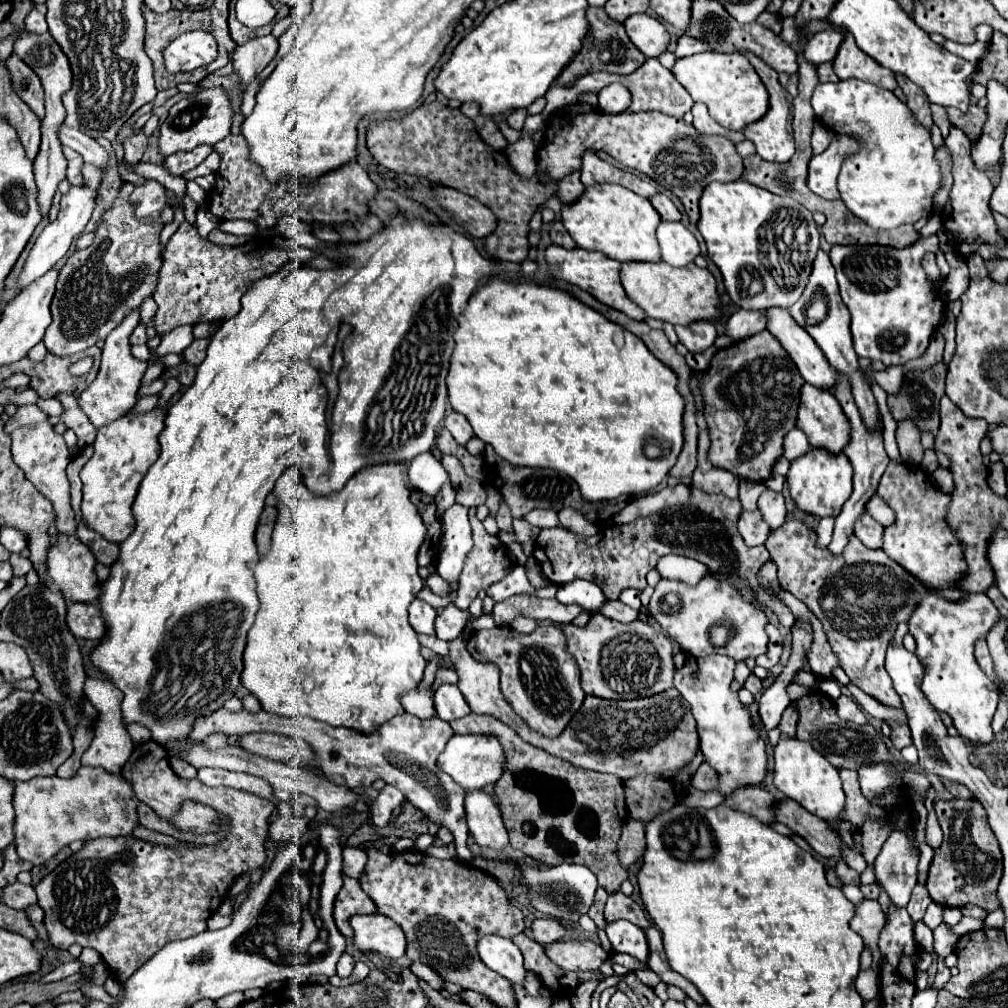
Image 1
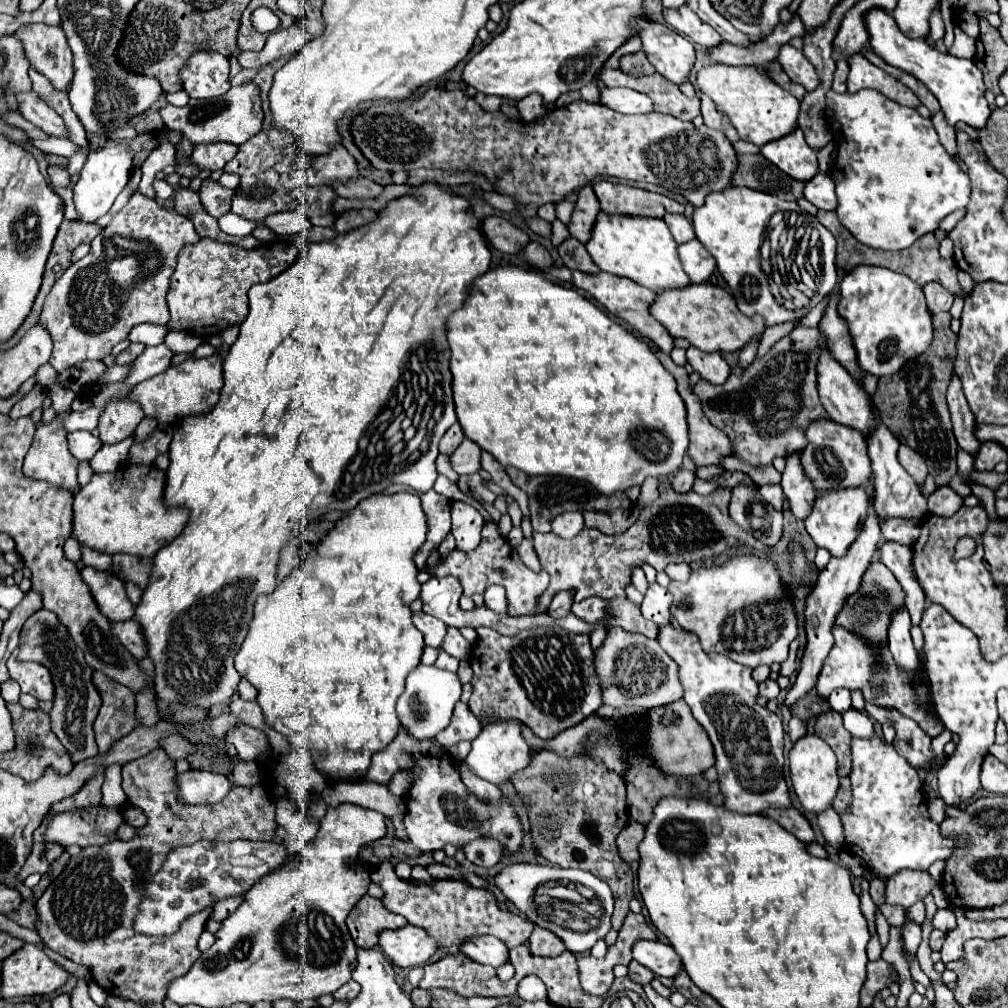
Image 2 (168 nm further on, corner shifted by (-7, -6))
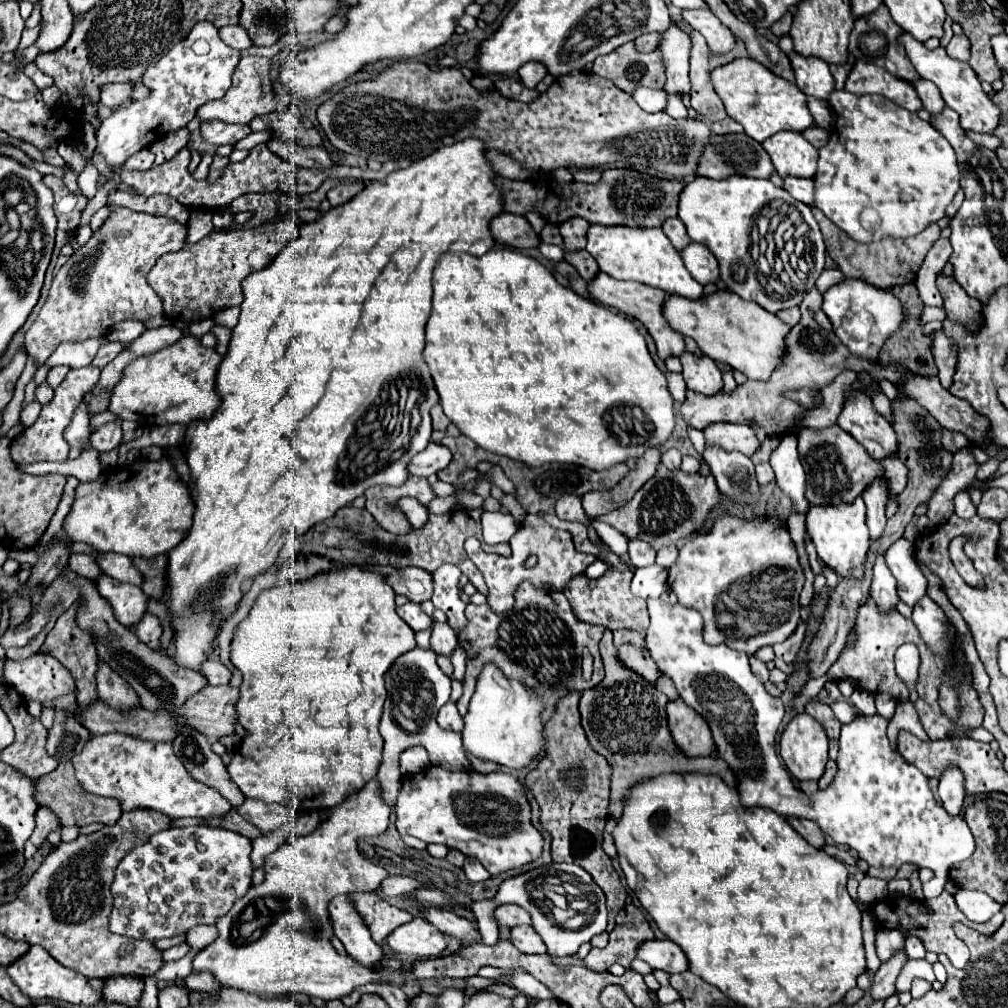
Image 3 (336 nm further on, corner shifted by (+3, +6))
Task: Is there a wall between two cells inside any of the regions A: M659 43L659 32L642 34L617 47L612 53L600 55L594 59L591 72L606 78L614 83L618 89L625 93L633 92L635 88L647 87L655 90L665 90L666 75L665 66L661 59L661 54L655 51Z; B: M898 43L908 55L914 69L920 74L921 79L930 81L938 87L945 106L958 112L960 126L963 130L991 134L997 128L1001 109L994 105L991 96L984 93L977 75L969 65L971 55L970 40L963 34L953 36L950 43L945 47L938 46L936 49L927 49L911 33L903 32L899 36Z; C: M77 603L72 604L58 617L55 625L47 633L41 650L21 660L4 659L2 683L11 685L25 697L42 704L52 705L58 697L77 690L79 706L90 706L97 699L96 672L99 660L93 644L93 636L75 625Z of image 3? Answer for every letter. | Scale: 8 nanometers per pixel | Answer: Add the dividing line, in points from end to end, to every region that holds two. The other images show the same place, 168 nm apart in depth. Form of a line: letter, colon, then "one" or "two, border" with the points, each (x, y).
A: two, border (633, 41), (633, 45), (640, 52), (654, 50)
B: two, border (945, 48), (955, 59), (968, 62)
C: two, border (40, 652), (53, 656), (70, 673), (76, 688)

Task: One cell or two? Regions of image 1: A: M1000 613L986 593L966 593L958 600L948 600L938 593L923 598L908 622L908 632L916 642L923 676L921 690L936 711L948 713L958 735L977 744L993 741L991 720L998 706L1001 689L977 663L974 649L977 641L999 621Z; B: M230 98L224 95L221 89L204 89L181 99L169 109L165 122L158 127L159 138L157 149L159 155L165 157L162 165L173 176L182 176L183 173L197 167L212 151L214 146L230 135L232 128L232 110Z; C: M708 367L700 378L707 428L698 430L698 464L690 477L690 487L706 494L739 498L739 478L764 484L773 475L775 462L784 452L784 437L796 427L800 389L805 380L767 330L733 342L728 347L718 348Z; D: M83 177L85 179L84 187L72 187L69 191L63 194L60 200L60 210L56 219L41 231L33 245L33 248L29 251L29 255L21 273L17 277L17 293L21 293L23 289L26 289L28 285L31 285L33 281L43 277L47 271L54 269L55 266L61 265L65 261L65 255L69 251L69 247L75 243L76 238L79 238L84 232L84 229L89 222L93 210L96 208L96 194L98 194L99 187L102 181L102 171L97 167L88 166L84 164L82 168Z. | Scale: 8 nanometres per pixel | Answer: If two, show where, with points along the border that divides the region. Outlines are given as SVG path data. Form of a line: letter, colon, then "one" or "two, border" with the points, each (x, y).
A: one
B: two, border (213, 146), (211, 144), (201, 144), (191, 150), (178, 151), (165, 158)
C: two, border (707, 427), (710, 437), (708, 460), (738, 478)
D: one

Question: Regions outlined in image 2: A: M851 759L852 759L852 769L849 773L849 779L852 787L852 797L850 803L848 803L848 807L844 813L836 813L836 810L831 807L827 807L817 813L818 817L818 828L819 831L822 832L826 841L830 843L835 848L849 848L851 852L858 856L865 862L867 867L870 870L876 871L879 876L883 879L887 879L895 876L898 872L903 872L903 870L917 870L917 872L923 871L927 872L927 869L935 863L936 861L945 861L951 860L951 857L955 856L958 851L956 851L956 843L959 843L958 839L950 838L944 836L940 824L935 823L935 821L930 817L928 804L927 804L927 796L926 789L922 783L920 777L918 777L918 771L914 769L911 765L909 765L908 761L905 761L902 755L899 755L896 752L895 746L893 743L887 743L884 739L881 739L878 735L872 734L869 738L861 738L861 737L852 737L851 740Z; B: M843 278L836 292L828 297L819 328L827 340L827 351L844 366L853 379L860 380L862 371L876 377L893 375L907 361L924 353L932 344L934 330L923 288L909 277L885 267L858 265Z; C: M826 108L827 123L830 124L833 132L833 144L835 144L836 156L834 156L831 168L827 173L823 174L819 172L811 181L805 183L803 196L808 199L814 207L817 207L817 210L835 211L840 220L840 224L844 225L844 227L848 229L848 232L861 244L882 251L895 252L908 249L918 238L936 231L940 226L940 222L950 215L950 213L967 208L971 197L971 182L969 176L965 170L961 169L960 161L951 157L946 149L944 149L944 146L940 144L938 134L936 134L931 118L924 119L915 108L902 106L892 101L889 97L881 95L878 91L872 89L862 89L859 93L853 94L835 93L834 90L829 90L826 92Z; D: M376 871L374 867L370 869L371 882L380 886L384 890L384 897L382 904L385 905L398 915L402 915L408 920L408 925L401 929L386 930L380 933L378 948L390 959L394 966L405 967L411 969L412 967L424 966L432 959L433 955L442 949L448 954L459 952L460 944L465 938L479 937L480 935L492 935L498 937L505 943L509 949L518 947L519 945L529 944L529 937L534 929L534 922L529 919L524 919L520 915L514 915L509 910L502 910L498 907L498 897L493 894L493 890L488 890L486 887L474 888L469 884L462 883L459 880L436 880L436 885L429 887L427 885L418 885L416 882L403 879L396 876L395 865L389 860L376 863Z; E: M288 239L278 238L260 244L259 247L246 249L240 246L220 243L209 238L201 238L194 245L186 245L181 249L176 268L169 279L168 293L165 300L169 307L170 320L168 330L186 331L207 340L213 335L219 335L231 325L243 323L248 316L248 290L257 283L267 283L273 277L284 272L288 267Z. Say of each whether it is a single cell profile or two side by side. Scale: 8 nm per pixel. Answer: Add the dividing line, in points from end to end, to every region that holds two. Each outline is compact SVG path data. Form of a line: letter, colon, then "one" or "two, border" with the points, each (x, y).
A: two, border (840, 814), (842, 836), (846, 847)
B: two, border (836, 292), (839, 297), (836, 301), (836, 312), (847, 325), (856, 363), (862, 370)
C: two, border (826, 174), (833, 180), (836, 197), (835, 210)
D: two, border (408, 924), (420, 926), (435, 941), (439, 948)
E: one

